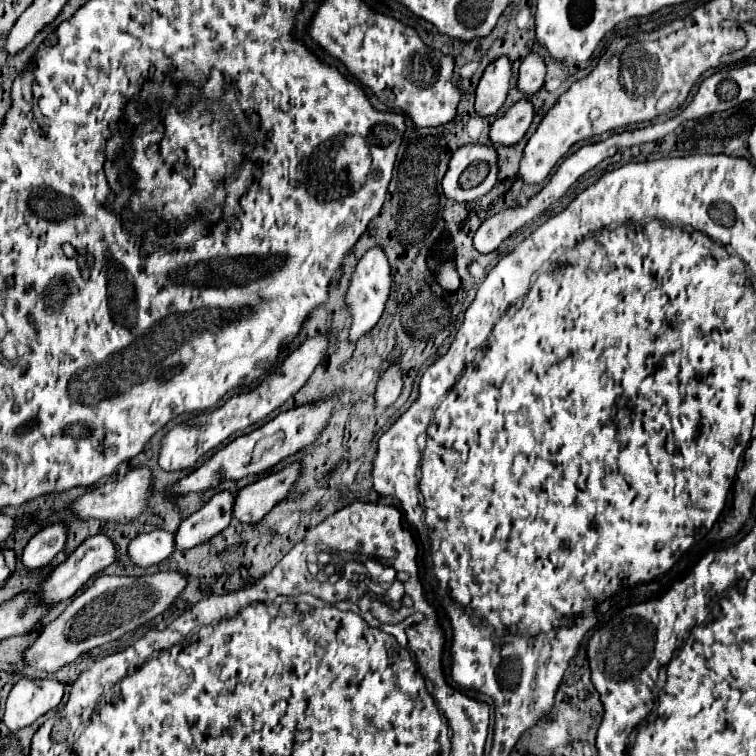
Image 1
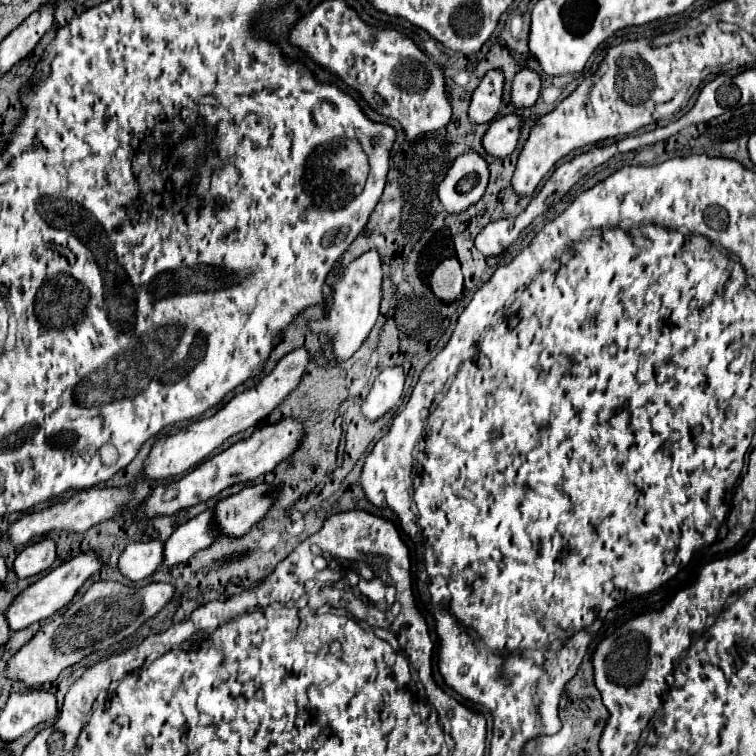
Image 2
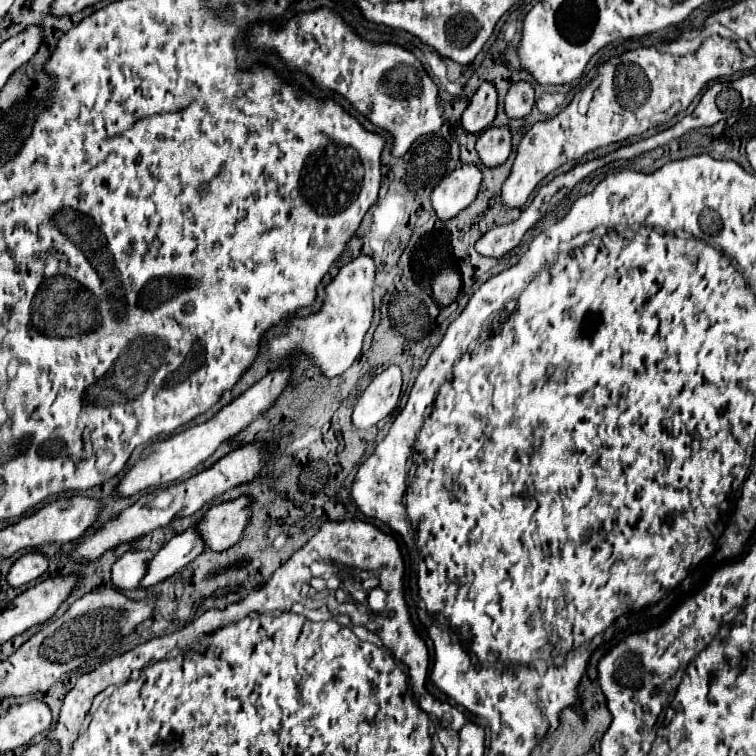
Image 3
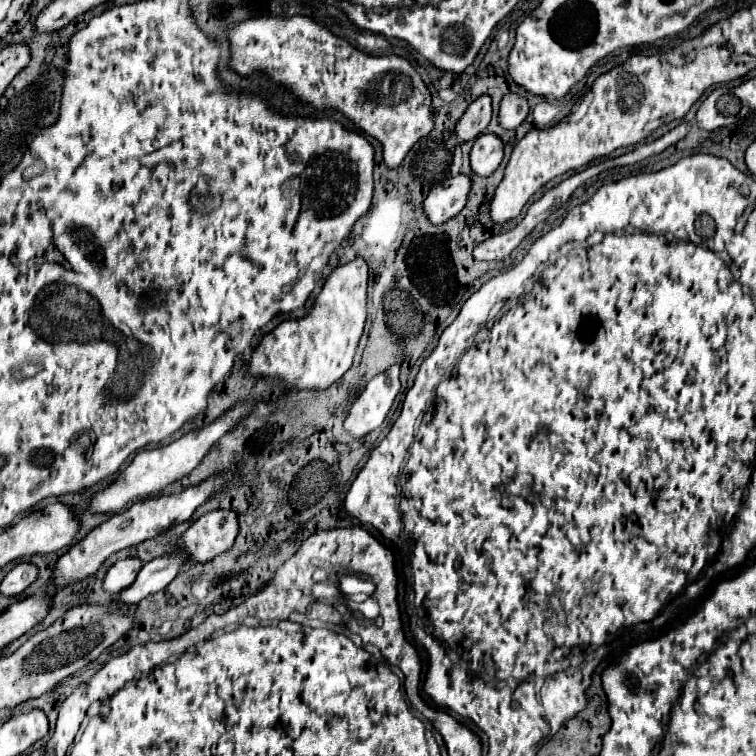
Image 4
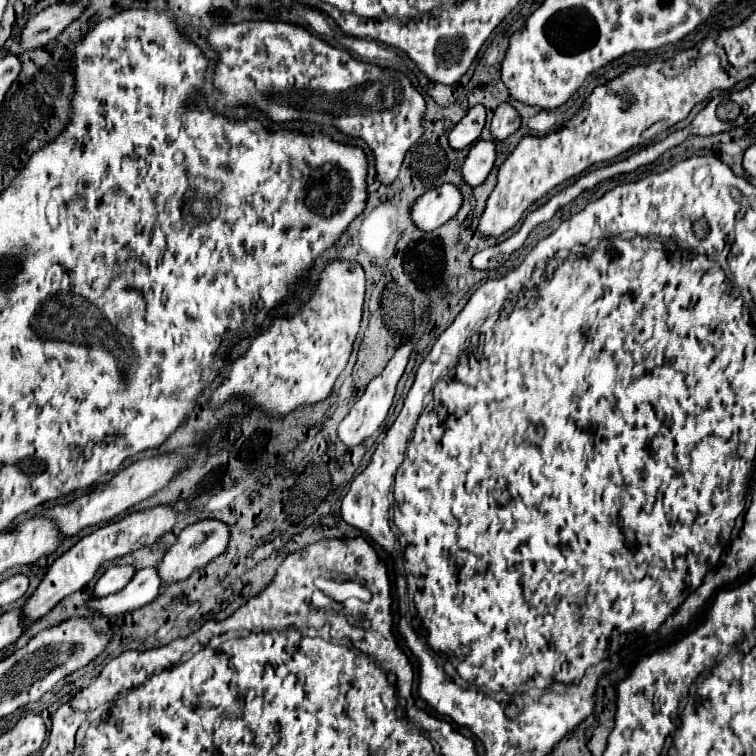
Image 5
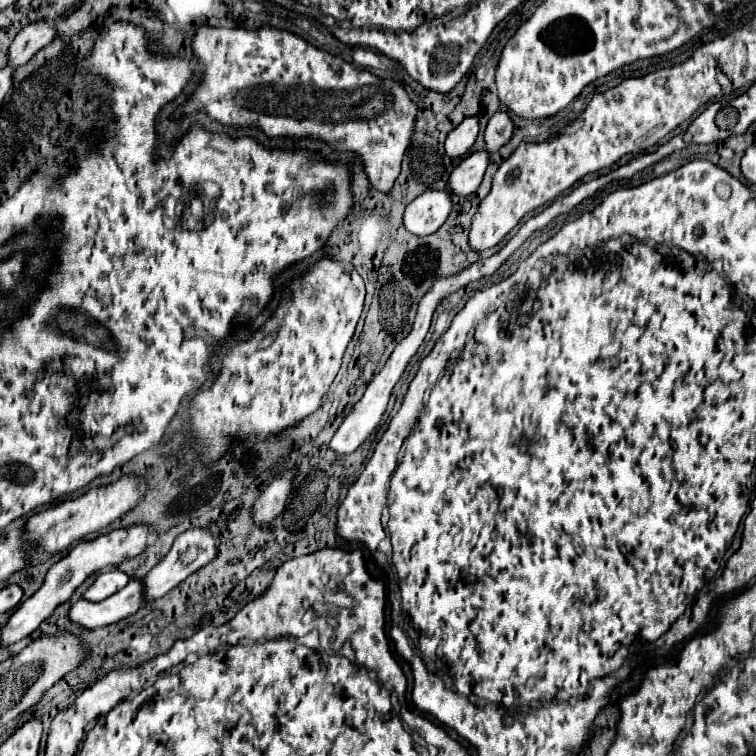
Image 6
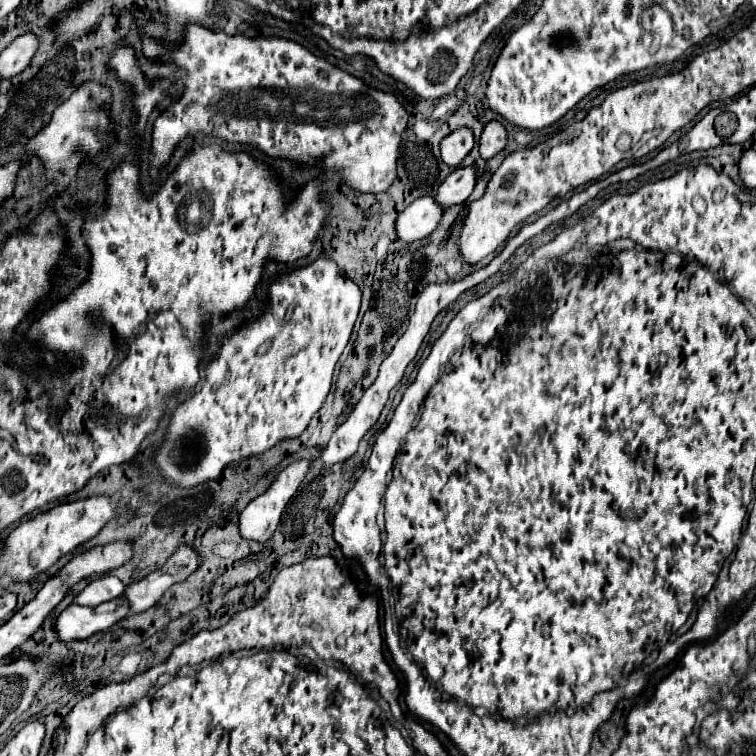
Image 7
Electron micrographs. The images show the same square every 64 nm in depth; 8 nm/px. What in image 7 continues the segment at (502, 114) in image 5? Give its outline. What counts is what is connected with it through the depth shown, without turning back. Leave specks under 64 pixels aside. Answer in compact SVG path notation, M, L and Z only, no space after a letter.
M490 122L484 126L480 136L480 158L490 160L506 146L506 128L500 122Z

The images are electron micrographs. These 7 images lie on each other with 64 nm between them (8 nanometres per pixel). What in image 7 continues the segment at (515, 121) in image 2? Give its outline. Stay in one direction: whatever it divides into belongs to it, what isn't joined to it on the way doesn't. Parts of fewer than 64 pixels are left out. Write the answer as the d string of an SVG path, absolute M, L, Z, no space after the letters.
M474 166L470 168L456 168L438 188L434 200L446 210L450 206L462 204L468 200L476 184L476 170Z

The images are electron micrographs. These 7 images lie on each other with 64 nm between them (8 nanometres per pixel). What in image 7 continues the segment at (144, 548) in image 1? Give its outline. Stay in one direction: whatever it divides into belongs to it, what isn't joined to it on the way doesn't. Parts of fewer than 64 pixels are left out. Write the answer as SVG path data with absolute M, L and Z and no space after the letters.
M102 576L102 578L96 578L92 580L76 598L72 604L78 604L78 606L98 606L98 604L104 604L104 602L110 602L114 598L120 596L120 592L124 592L124 584L114 578L114 576Z

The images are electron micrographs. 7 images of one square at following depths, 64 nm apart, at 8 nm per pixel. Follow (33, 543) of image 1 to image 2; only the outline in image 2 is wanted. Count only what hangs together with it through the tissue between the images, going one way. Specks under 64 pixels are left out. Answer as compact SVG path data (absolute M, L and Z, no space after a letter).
M40 540L28 548L24 548L18 558L14 560L14 574L16 578L24 580L36 576L52 566L56 560L56 548L52 540Z

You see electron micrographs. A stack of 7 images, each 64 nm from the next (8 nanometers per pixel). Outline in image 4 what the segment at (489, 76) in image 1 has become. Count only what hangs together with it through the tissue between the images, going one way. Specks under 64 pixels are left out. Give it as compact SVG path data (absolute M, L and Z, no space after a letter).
M480 96L468 106L464 116L458 120L454 134L462 142L474 140L486 130L490 120L492 120L492 102L488 96Z

